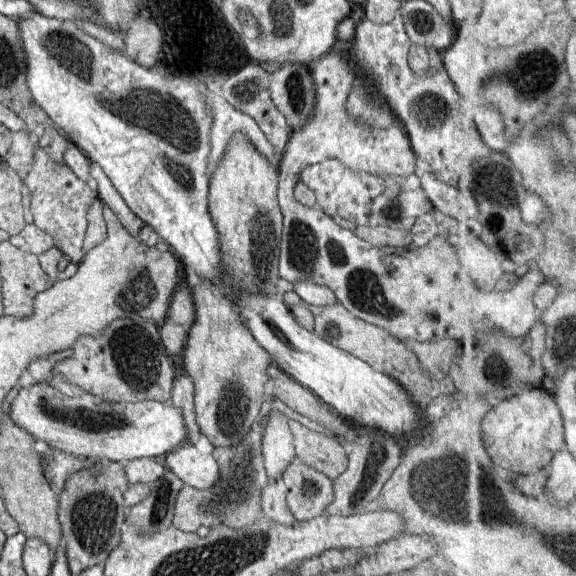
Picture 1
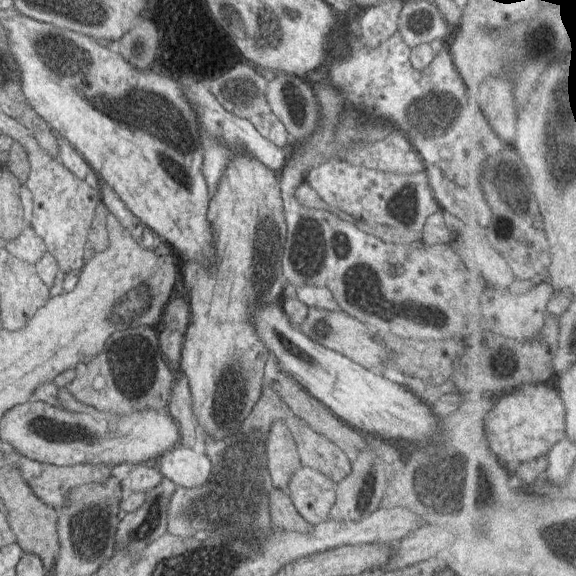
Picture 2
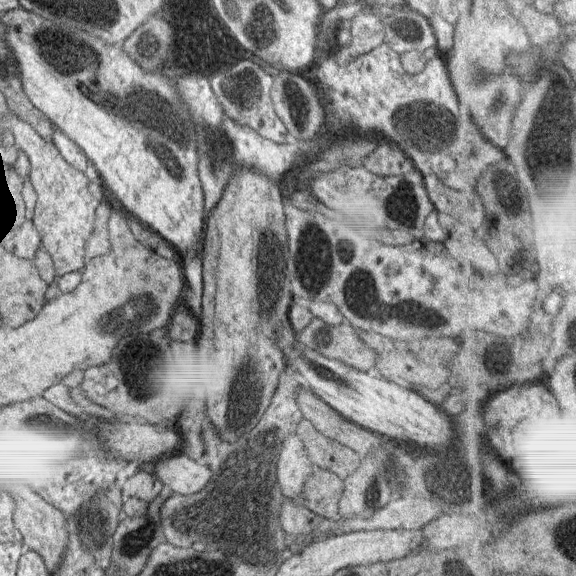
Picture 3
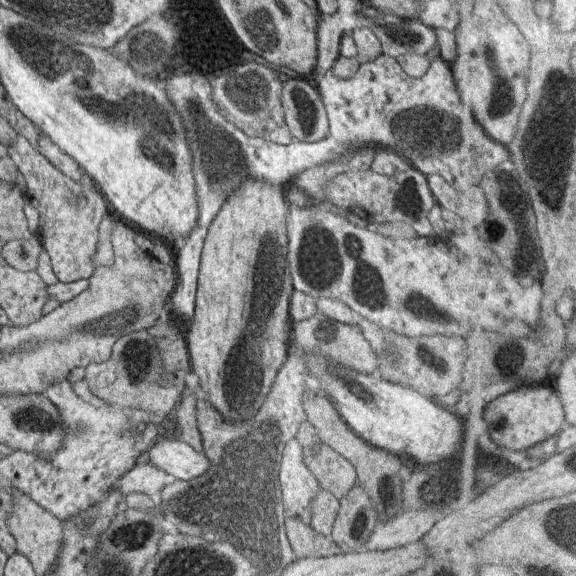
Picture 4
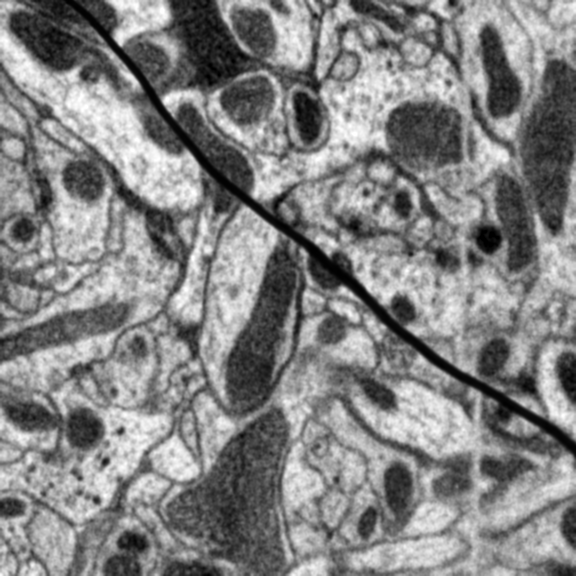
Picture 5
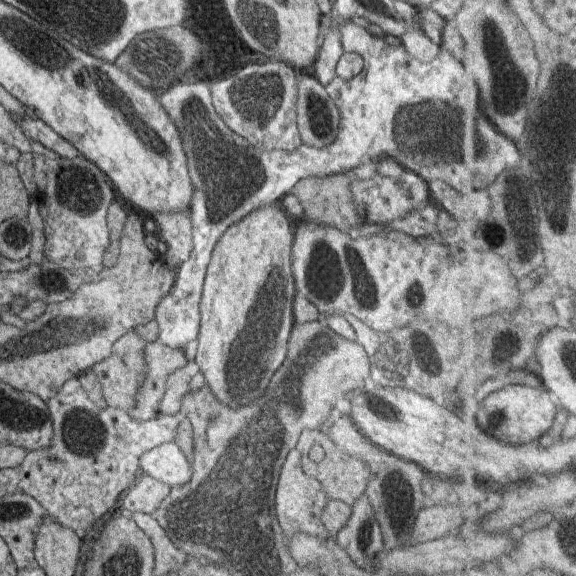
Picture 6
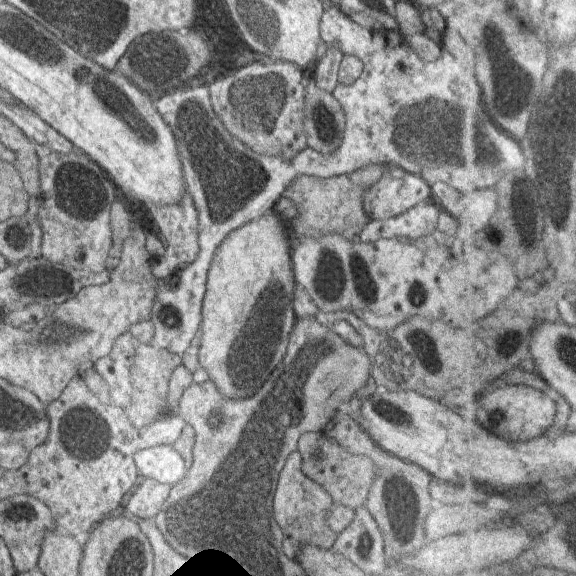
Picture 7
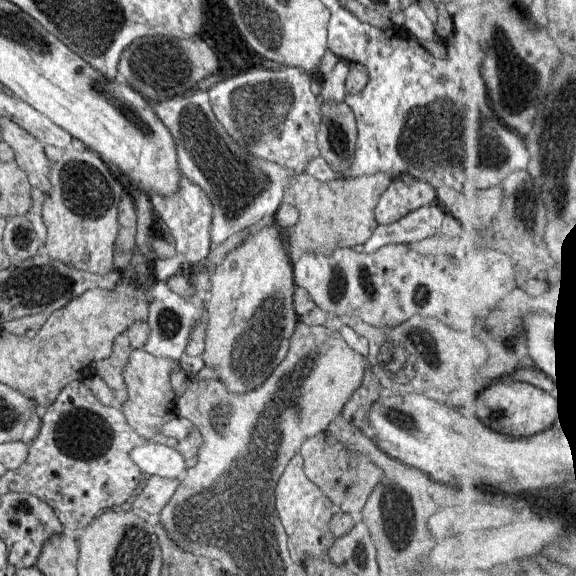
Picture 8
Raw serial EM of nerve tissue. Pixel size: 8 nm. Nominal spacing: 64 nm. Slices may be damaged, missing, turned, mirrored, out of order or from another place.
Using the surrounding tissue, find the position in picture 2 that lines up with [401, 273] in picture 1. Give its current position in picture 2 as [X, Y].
[404, 270]

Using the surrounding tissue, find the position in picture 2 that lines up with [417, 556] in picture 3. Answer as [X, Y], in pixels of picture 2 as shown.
[408, 567]

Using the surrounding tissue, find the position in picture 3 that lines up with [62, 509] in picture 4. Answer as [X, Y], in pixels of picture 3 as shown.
[72, 511]

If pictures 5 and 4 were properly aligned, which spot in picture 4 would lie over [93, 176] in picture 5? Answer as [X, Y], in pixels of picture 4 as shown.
[85, 198]

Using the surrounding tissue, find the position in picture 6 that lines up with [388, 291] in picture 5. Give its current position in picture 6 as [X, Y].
[397, 281]

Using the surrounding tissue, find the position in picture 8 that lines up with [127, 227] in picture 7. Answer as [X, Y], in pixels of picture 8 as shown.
[133, 225]

